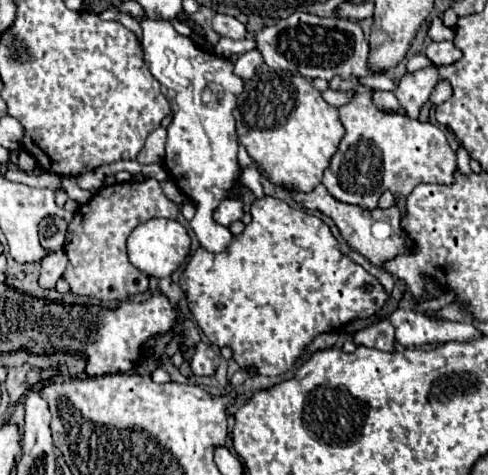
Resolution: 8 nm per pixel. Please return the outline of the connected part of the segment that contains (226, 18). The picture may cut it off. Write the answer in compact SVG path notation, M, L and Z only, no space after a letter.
M221 13L215 15L215 33L219 33L221 37L231 37L231 39L245 39L247 37L243 23L239 23L231 15L221 15Z

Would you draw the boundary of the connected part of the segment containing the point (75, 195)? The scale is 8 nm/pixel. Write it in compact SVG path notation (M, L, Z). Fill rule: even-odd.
M67 185L65 191L67 191L69 199L75 199L77 203L83 203L83 201L87 201L91 197L91 191L83 191L79 185Z

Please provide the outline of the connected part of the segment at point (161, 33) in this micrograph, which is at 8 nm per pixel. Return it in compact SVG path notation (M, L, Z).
M123 1L119 11L139 21L143 29L143 59L171 103L173 121L167 127L165 167L197 207L191 229L203 249L221 253L233 235L228 227L215 223L213 211L231 191L239 191L237 133L231 111L237 95L243 91L243 81L233 75L233 63L229 59L199 51L193 41L179 35L169 21L149 19L139 3Z

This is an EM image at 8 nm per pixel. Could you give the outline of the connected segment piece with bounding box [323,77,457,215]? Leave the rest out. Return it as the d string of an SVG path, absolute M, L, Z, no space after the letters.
M335 77L329 81L329 87L335 91L345 91L353 93L353 99L339 107L339 119L345 127L345 137L341 139L341 145L337 153L333 155L329 169L323 173L323 185L327 191L341 203L349 205L359 205L363 209L375 209L379 197L385 191L391 191L395 201L399 203L399 213L407 215L405 203L407 195L419 185L419 183L455 183L455 171L457 171L457 155L449 147L445 133L433 125L433 123L421 123L419 119L411 119L405 115L389 115L373 103L373 89L365 87L359 83L359 79L343 79Z

